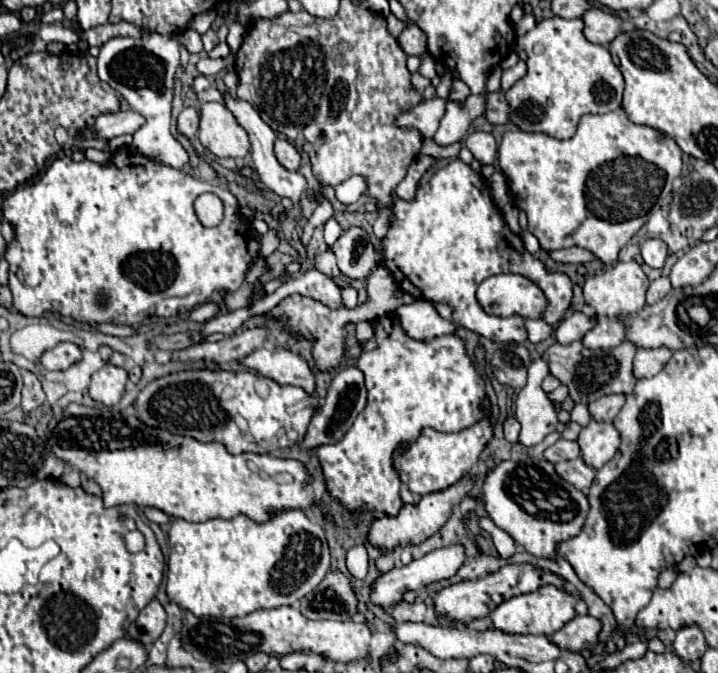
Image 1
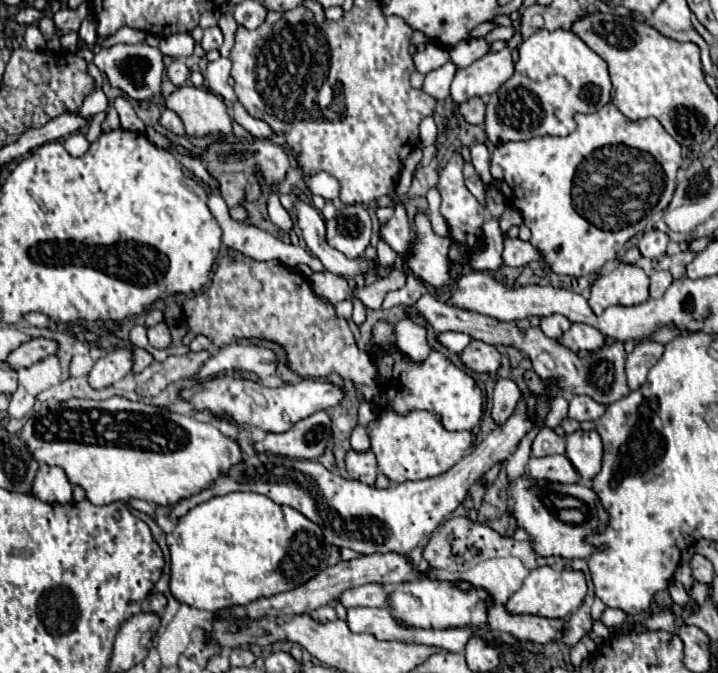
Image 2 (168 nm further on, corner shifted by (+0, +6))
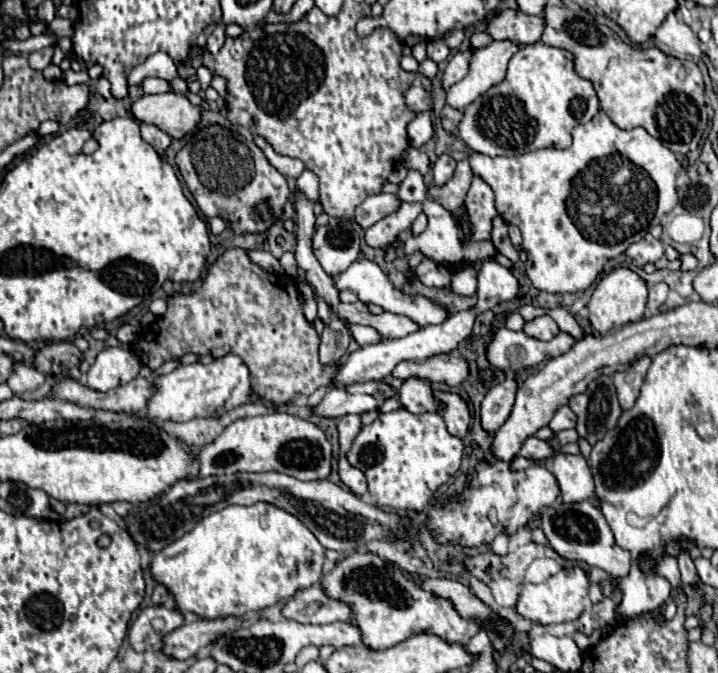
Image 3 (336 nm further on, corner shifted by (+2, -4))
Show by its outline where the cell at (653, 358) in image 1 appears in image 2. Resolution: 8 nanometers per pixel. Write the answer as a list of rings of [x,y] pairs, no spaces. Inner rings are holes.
[[[645,340],[639,342],[635,346],[635,350],[627,356],[627,382],[631,390],[637,390],[639,386],[643,386],[643,382],[647,380],[647,372],[651,370],[651,366],[655,366],[655,362],[663,356],[663,344],[661,342],[653,342],[653,340]]]

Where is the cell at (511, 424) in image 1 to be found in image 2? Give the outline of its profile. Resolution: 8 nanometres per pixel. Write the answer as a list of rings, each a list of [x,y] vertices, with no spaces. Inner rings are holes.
[[[509,378],[499,380],[495,386],[495,394],[493,394],[493,410],[491,416],[497,424],[507,422],[507,418],[511,418],[511,414],[515,412],[515,406],[521,398],[521,390],[517,388],[517,384]]]

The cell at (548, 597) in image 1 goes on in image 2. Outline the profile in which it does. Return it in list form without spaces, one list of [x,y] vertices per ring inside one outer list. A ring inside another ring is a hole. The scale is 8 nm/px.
[[[543,566],[543,568],[535,568],[525,578],[523,586],[505,604],[505,610],[509,614],[537,614],[545,618],[565,618],[581,606],[585,594],[587,594],[587,584],[581,572],[571,568],[553,570],[551,566]]]

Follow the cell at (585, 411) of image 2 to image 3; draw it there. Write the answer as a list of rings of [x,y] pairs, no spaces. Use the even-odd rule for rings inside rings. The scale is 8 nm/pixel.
[[[561,406],[561,408],[555,412],[553,420],[549,422],[549,428],[551,428],[553,432],[561,432],[561,430],[565,430],[565,428],[575,428],[575,414],[571,412],[571,408],[569,408],[569,406]]]

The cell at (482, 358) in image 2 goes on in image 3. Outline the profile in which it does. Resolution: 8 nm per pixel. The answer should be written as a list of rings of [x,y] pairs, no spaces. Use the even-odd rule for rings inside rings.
[[[441,354],[431,356],[425,362],[411,362],[403,360],[395,366],[393,376],[407,380],[407,378],[421,378],[429,382],[443,382],[447,386],[459,386],[469,374],[469,364],[455,354]]]

